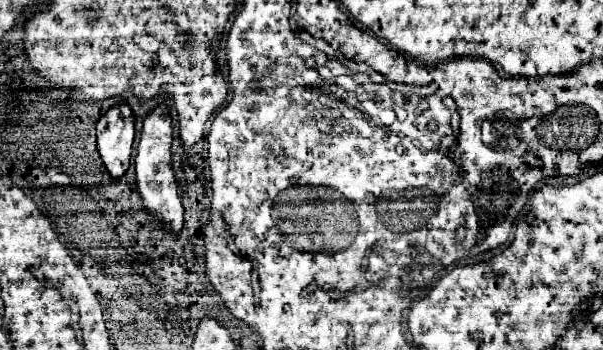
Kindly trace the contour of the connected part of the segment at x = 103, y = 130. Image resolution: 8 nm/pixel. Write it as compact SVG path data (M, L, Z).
M127 103L111 107L97 121L97 149L111 177L121 177L129 167L135 137L135 115Z

